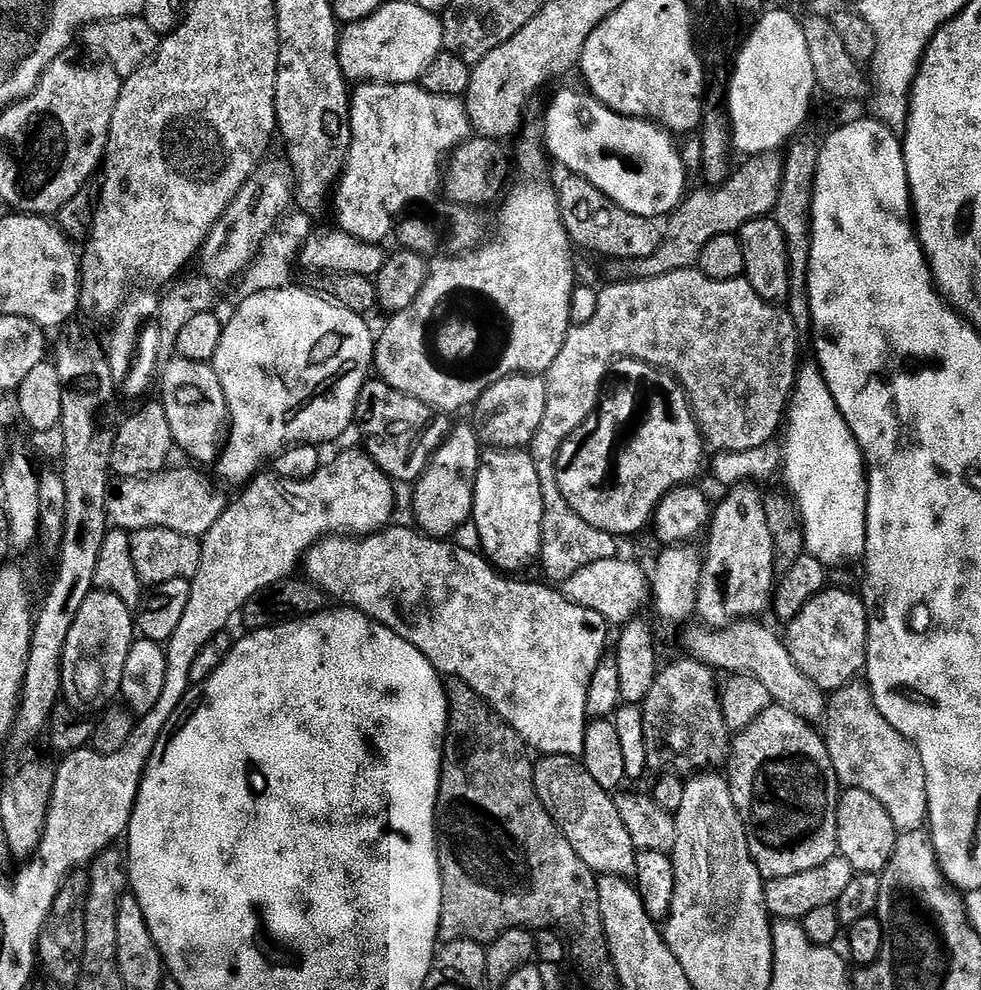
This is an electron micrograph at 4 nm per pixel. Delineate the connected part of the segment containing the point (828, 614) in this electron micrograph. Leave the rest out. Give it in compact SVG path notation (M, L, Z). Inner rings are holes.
M825 588L807 601L787 625L784 641L797 668L826 692L853 683L868 661L868 611L856 595L838 588Z

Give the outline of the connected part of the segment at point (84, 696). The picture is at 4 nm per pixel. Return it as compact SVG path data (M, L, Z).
M112 590L91 591L77 611L66 638L59 665L60 682L63 699L68 699L69 706L76 712L103 713L104 703L121 695L120 683L134 641L134 612L116 594Z

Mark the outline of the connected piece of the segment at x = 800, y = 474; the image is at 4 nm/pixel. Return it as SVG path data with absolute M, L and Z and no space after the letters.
M804 363L797 371L796 383L789 399L784 444L784 480L802 517L805 551L819 559L827 567L844 566L854 559L861 559L865 552L868 529L868 478L867 464L857 439L838 410L834 396L830 394L820 365Z

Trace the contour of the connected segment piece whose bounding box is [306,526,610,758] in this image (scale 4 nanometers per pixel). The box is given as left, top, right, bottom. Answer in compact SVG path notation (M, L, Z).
M389 526L383 532L363 538L329 538L313 545L306 554L307 579L317 584L319 588L323 588L331 599L333 596L341 605L356 608L375 623L384 624L390 630L397 632L406 642L412 643L436 667L437 672L445 677L456 677L468 684L484 704L488 703L513 728L511 731L523 739L529 749L537 748L544 756L580 758L583 754L584 735L590 721L587 712L587 692L590 690L594 672L605 659L604 647L608 644L609 622L604 620L602 614L568 600L563 591L556 589L555 592L554 589L547 588L544 584L511 584L510 581L503 580L503 578L508 578L500 575L479 551L471 552L468 548L459 548L456 544L450 544L452 542L447 539L435 539L416 530L411 532L408 528L396 527Z

